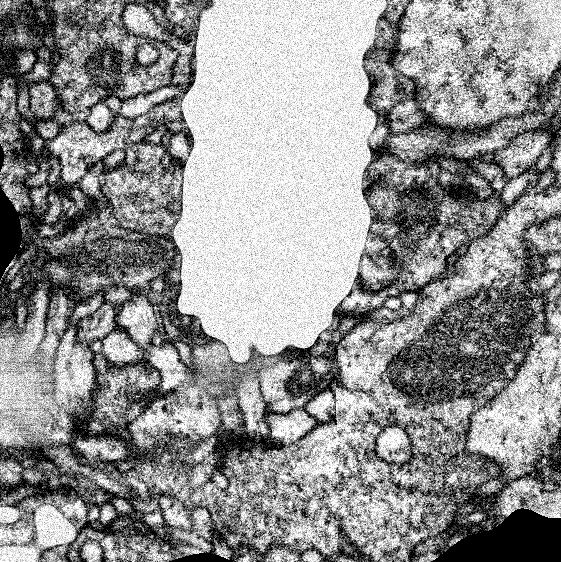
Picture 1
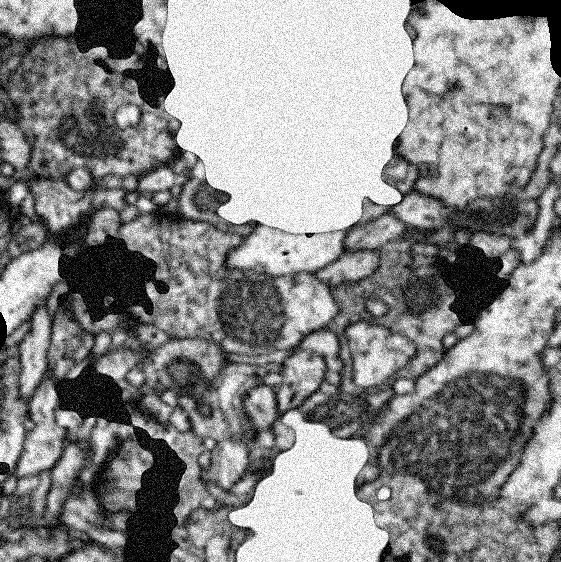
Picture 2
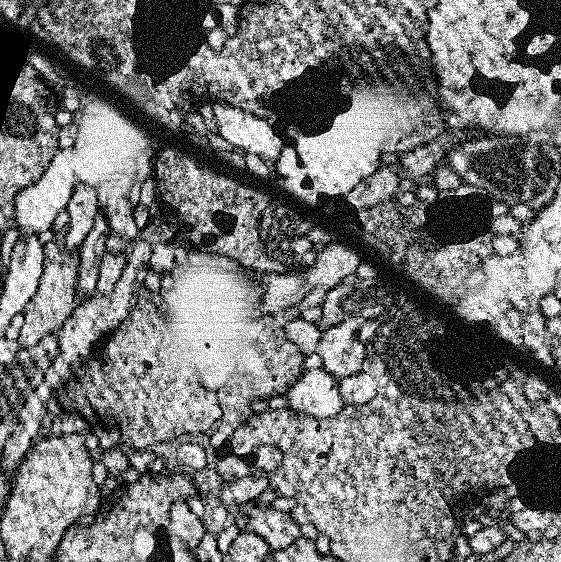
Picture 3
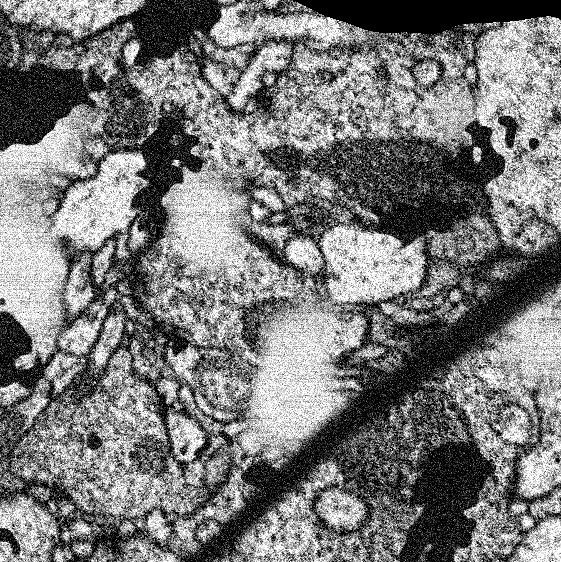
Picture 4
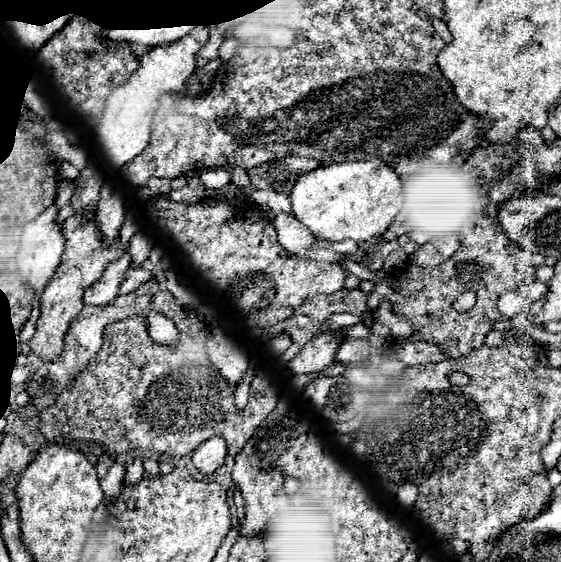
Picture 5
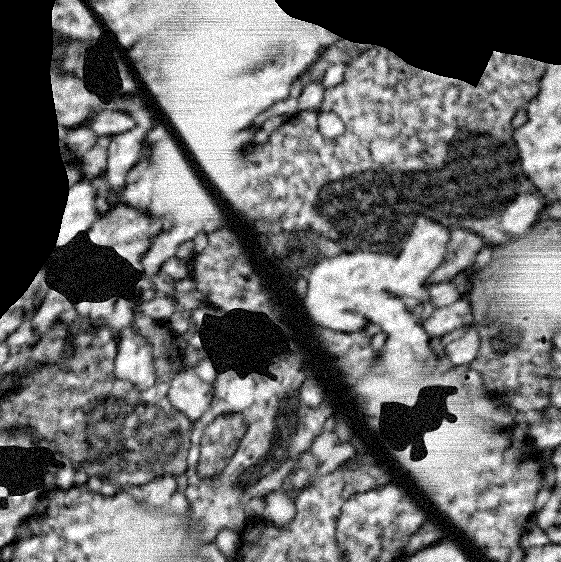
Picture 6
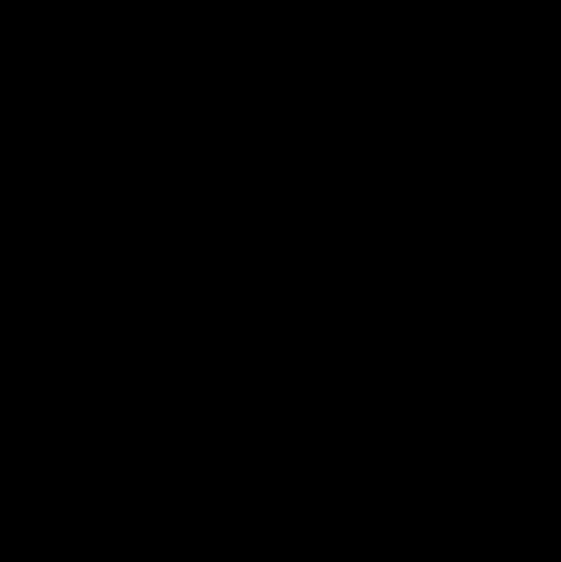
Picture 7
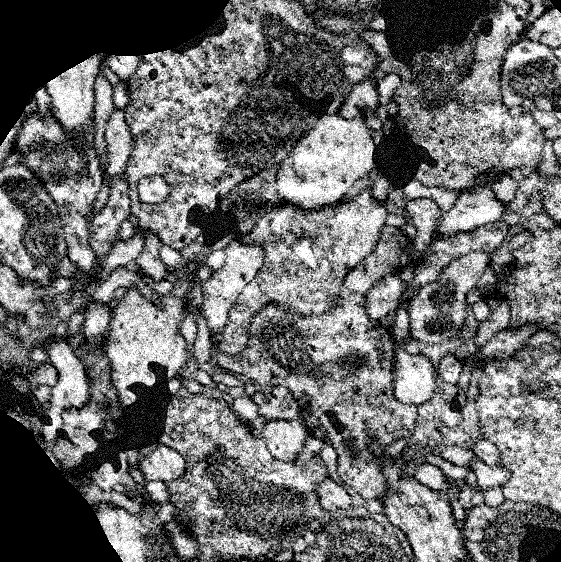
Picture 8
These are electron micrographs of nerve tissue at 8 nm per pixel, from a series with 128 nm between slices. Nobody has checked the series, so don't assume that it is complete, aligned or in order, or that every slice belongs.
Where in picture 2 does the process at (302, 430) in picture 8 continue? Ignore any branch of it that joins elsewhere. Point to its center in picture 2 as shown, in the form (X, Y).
(230, 460)

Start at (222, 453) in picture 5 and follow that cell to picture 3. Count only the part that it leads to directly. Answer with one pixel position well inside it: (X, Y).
(194, 456)

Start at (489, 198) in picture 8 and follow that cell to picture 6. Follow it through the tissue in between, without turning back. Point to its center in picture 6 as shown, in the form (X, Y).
(406, 354)

